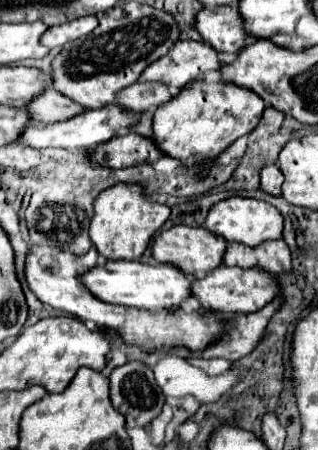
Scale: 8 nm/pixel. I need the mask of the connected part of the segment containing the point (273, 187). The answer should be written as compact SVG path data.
M274 164L274 166L264 166L262 172L260 172L260 190L272 194L272 196L280 196L282 186L284 182L284 176L280 172L280 168Z

